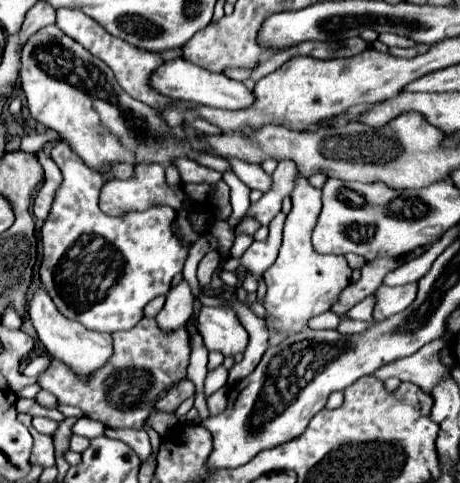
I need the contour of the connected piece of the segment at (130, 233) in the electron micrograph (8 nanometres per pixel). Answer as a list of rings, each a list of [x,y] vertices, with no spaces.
[[[65,142],[55,144],[51,158],[63,172],[63,184],[57,190],[51,212],[41,228],[43,258],[39,274],[43,286],[63,316],[79,320],[87,328],[99,332],[129,330],[143,318],[143,306],[155,296],[167,294],[173,276],[183,270],[187,248],[181,246],[171,232],[175,212],[167,206],[159,206],[143,212],[127,212],[123,216],[107,216],[99,210],[99,190],[103,188],[105,178],[91,172],[91,168],[87,168]]]

